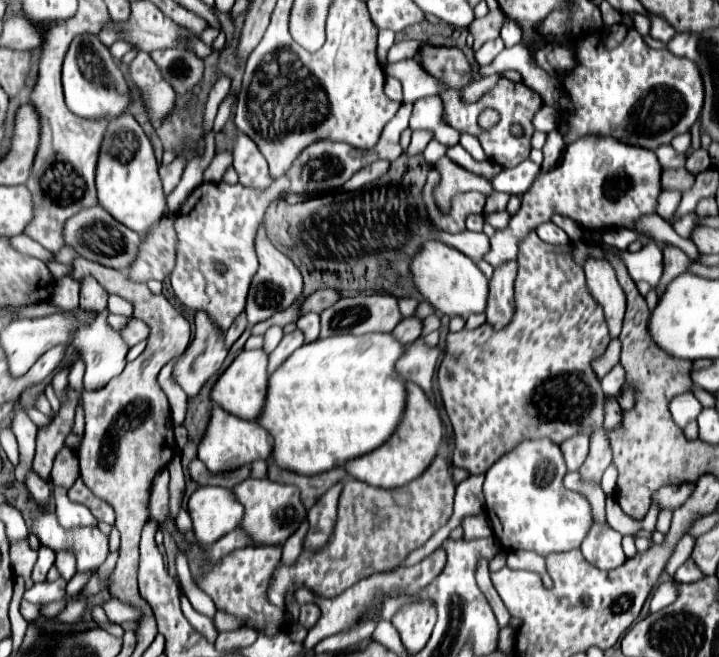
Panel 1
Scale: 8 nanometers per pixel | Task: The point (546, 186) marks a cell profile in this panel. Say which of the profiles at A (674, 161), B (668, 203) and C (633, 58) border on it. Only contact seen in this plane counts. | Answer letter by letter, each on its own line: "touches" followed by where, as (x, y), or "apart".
A: touches (658, 160)
B: touches (656, 200)
C: touches (615, 138)

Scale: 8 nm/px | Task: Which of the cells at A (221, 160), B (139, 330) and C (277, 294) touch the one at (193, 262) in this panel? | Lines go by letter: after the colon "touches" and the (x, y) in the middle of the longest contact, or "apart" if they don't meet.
A: touches (213, 181)
B: apart
C: touches (257, 267)

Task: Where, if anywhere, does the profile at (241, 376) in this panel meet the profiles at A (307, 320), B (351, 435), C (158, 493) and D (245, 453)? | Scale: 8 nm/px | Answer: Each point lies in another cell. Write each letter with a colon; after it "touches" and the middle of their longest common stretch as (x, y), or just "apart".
A: apart
B: touches (265, 396)
C: apart
D: touches (233, 414)

